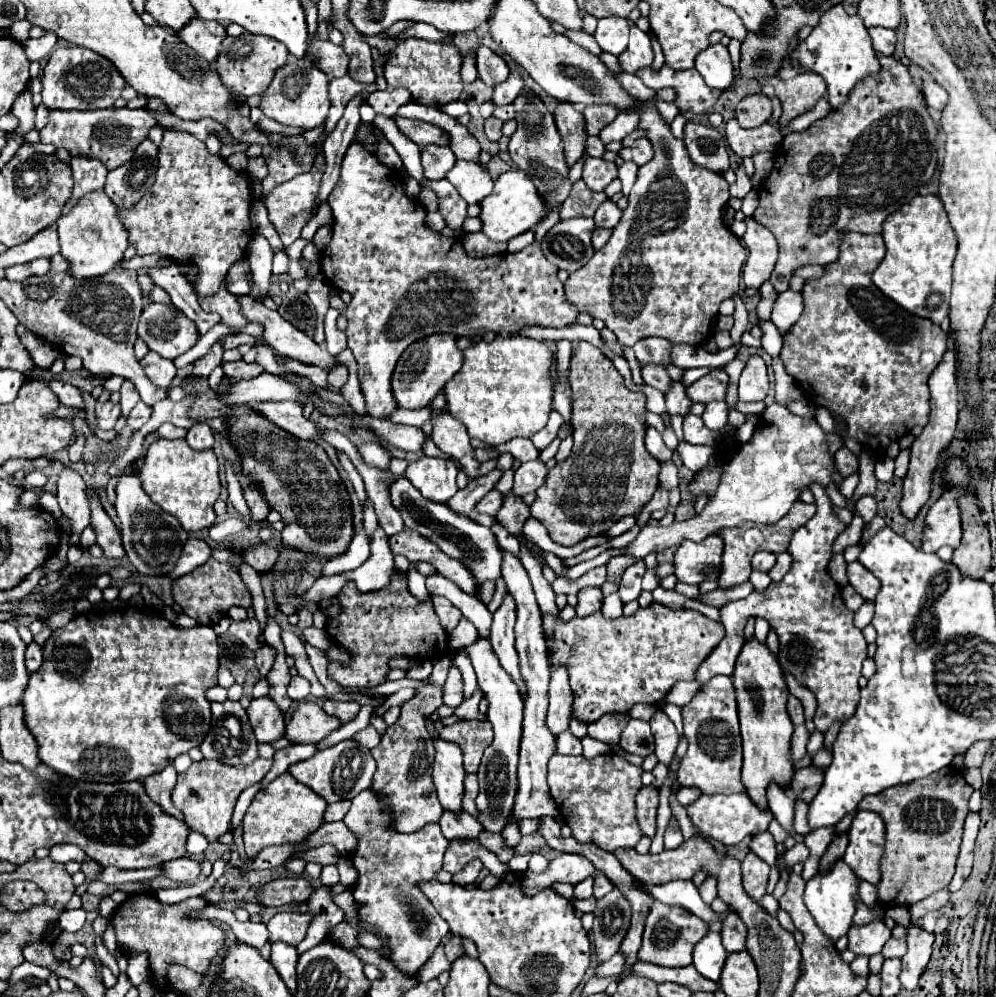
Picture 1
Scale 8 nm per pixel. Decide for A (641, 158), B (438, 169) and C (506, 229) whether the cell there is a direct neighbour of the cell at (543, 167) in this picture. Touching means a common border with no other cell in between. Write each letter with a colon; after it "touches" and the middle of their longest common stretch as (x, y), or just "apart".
A: apart
B: apart
C: touches (535, 185)

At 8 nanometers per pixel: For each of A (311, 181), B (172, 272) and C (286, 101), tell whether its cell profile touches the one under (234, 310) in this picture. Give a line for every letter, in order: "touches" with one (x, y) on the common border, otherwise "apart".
A: apart
B: touches (207, 312)
C: apart

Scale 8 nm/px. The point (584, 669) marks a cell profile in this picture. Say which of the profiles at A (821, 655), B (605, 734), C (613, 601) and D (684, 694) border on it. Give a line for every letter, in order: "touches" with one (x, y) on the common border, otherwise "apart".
A: touches (724, 634)
B: touches (606, 713)
C: touches (609, 618)
D: touches (676, 683)

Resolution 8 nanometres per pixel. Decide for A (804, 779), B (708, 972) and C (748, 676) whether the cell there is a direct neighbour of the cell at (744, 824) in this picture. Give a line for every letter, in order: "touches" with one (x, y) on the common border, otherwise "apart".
A: apart
B: apart
C: touches (755, 802)

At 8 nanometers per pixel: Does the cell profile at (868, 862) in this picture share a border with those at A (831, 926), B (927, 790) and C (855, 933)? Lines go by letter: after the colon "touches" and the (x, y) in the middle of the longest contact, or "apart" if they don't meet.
A: touches (851, 868)
B: touches (885, 839)
C: apart

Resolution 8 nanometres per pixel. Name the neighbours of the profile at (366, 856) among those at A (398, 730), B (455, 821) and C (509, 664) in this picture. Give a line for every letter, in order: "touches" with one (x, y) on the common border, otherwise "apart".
A: touches (390, 816)
B: touches (442, 833)
C: apart

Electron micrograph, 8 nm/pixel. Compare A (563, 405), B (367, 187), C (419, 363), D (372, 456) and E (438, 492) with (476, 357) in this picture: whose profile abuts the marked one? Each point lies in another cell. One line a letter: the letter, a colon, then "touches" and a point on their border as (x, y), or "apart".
A: touches (552, 397)
B: touches (507, 334)
C: touches (457, 372)
D: apart
E: apart

